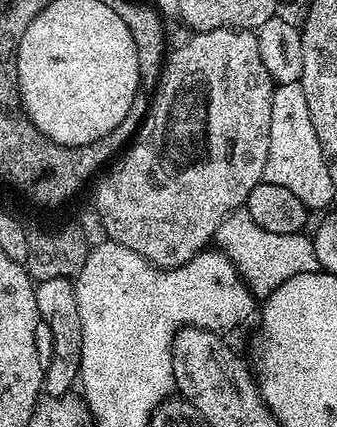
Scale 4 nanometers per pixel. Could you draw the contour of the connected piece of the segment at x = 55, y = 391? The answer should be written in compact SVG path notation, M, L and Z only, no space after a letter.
M58 278L57 280L45 280L35 287L35 299L42 325L51 333L51 359L45 362L43 376L43 388L48 395L63 396L68 393L71 385L79 382L79 365L81 364L81 316L77 312L77 300L75 299L75 283L70 278Z

